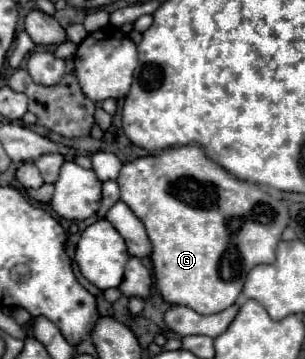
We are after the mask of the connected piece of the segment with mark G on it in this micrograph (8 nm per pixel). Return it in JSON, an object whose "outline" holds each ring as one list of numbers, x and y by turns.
{"outline":[[177,146,155,156,143,156,123,164,119,178,121,200,145,224,153,244,155,286,171,304,189,306,199,314,217,314,237,302,247,272,257,264,271,264,281,234,289,224,289,208,267,188,233,178,217,166,201,146]]}

